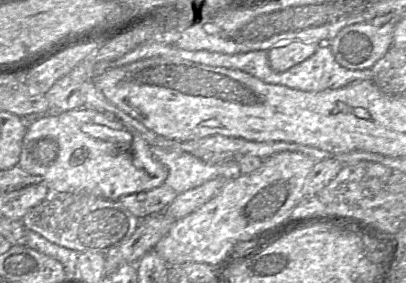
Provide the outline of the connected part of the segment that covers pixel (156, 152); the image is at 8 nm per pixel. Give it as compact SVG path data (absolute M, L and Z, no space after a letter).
M150 146L150 150L153 156L168 169L164 184L178 194L216 178L229 181L242 175L241 168L235 160L213 164L184 151L166 151L156 146Z

